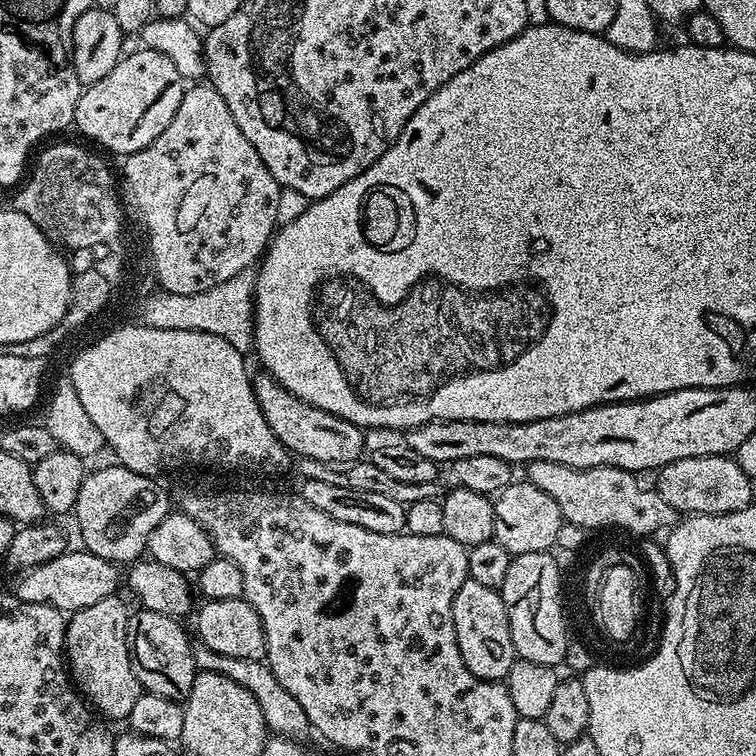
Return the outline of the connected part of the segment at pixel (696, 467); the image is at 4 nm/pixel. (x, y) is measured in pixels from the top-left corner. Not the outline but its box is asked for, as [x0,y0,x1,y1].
[658,455,754,516]

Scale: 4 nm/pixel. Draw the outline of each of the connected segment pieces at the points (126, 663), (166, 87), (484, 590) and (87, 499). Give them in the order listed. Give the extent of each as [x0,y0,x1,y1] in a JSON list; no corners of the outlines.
[[64,594,142,721],[74,47,186,154],[452,578,518,681],[74,462,170,562]]

